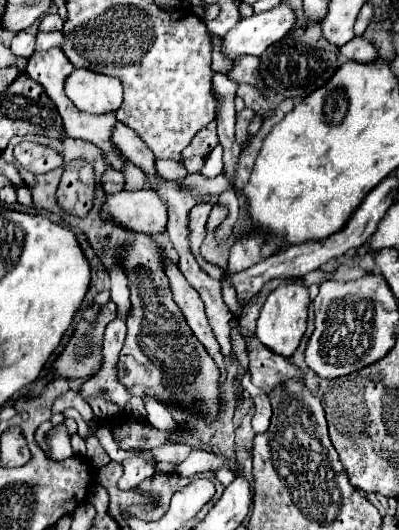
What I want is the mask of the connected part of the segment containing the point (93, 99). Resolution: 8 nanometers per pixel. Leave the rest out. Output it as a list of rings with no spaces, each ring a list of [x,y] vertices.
[[[74,70],[66,80],[66,94],[74,106],[88,114],[108,114],[122,106],[122,84],[118,78]]]

